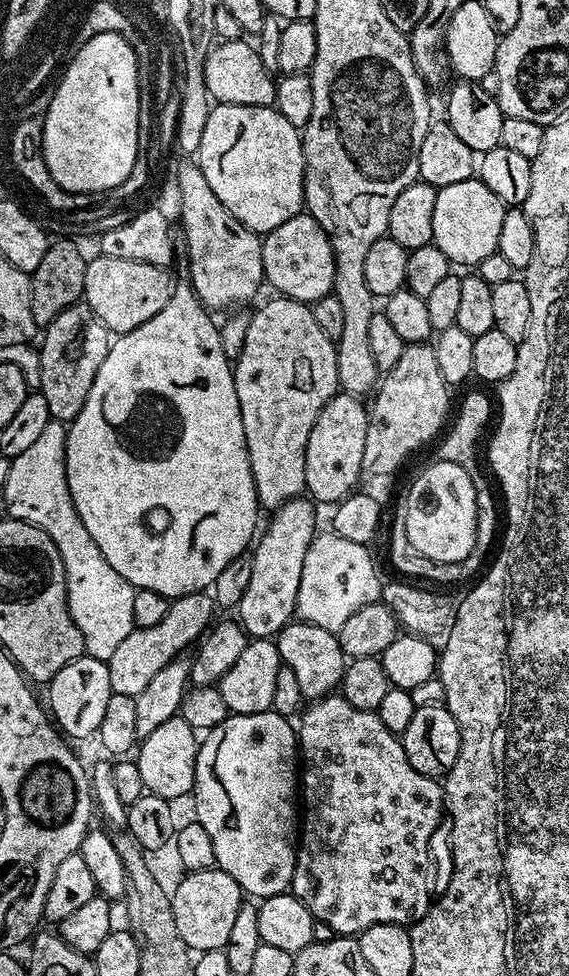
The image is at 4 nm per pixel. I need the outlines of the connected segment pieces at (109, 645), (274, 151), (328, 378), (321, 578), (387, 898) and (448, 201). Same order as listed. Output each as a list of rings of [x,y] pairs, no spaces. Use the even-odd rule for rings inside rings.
[[[58,420],[48,421],[46,430],[22,454],[11,457],[10,474],[2,481],[4,488],[4,504],[8,507],[7,515],[13,520],[21,520],[27,524],[38,526],[46,534],[50,534],[50,542],[58,546],[58,554],[62,558],[62,566],[66,574],[66,594],[68,595],[68,609],[74,626],[82,634],[82,642],[87,655],[107,662],[110,654],[118,650],[118,645],[124,641],[126,634],[130,634],[136,627],[134,622],[134,594],[136,589],[98,550],[98,542],[90,538],[86,526],[82,526],[82,518],[78,518],[78,510],[74,510],[74,502],[70,494],[70,486],[66,482],[66,438],[67,427]]]
[[[213,103],[209,110],[209,117],[206,118],[206,128],[202,135],[198,163],[202,174],[206,174],[206,182],[210,182],[210,190],[214,190],[214,194],[218,194],[218,202],[222,202],[222,206],[226,206],[226,210],[230,210],[230,214],[234,214],[234,218],[238,218],[238,222],[242,222],[252,232],[257,234],[273,232],[278,226],[282,226],[282,222],[301,215],[304,208],[304,141],[302,132],[301,129],[290,126],[290,122],[286,122],[286,118],[282,118],[282,114],[277,112],[275,107],[259,108],[258,106]]]
[[[275,298],[251,313],[246,342],[234,361],[234,382],[238,390],[238,406],[242,410],[242,426],[246,434],[246,450],[261,509],[275,510],[288,500],[297,499],[305,491],[306,446],[318,414],[337,395],[340,379],[336,365],[336,346],[322,334],[314,322],[311,307],[302,300]]]
[[[318,534],[310,542],[310,550],[306,550],[306,562],[302,562],[302,582],[298,586],[296,599],[296,616],[314,626],[322,626],[326,630],[339,633],[342,622],[354,614],[354,610],[362,610],[362,606],[377,603],[382,596],[382,579],[376,573],[376,564],[372,561],[369,545],[350,542],[335,534]]]
[[[329,694],[320,697],[319,700],[311,701],[303,709],[299,720],[298,756],[302,761],[302,827],[298,832],[291,895],[302,901],[306,910],[310,910],[313,921],[330,926],[330,930],[337,936],[355,937],[357,934],[365,932],[370,926],[379,924],[405,926],[415,924],[428,913],[430,907],[428,871],[432,868],[432,835],[435,834],[436,827],[440,824],[440,815],[443,817],[446,812],[441,781],[426,774],[418,774],[418,770],[414,770],[414,766],[410,766],[401,737],[395,732],[386,730],[386,726],[382,726],[379,711],[358,710],[356,706],[350,706],[350,702],[346,702],[344,696]]]
[[[480,179],[454,182],[454,186],[446,186],[436,193],[432,243],[446,254],[453,265],[478,266],[482,258],[490,258],[490,254],[497,252],[498,233],[502,230],[505,211],[506,205],[500,201],[498,194],[491,192]]]

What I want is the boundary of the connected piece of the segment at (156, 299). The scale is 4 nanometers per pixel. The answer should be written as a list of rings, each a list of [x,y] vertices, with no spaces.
[[[93,255],[86,266],[83,303],[106,326],[109,333],[123,334],[138,330],[142,322],[150,322],[154,314],[166,306],[172,297],[173,277],[167,271],[150,262],[134,262],[130,258]]]

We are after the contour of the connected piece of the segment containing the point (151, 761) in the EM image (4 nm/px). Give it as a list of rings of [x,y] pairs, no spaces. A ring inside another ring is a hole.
[[[180,715],[162,722],[150,735],[139,741],[134,759],[138,771],[142,774],[145,789],[153,796],[161,796],[173,802],[179,802],[184,795],[191,793],[196,786],[196,749],[198,733]]]

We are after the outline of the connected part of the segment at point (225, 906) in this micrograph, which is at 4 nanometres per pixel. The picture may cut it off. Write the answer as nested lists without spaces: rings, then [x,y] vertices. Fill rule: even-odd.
[[[207,868],[201,872],[188,872],[180,880],[180,885],[171,889],[174,922],[182,934],[182,942],[193,953],[206,950],[225,949],[230,930],[233,929],[234,918],[242,903],[242,893],[238,882],[230,878],[219,868]]]

